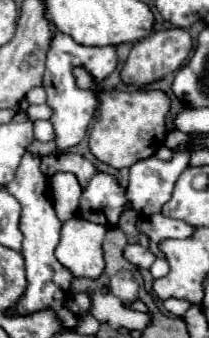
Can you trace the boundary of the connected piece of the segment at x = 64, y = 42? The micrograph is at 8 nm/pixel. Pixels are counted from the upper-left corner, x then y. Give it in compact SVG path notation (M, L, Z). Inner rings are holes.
M57 32L51 40L49 52L47 52L47 66L45 66L45 76L43 76L43 88L47 92L47 104L53 108L51 122L55 126L55 142L61 150L71 148L79 144L85 136L85 130L89 126L89 120L95 112L97 106L97 90L83 90L77 88L73 68L83 66L91 76L95 84L101 84L115 68L117 68L117 48L115 46L81 46L73 42L73 38Z

